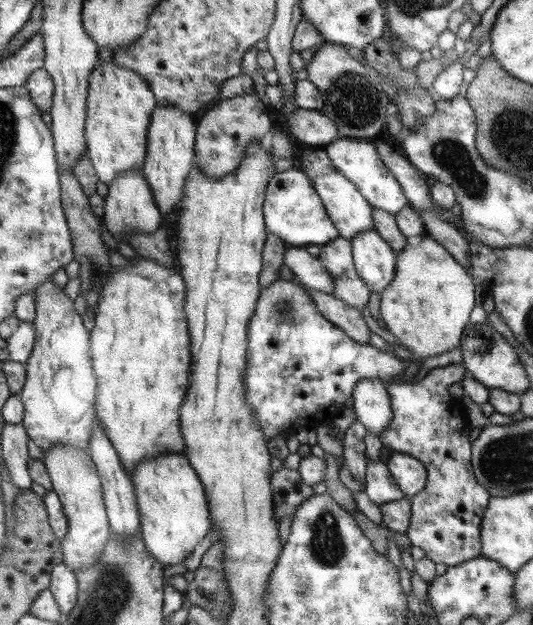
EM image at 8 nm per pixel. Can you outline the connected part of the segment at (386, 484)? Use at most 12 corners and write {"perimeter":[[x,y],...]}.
{"perimeter":[[365,457],[364,494],[376,505],[406,497],[381,461]]}

